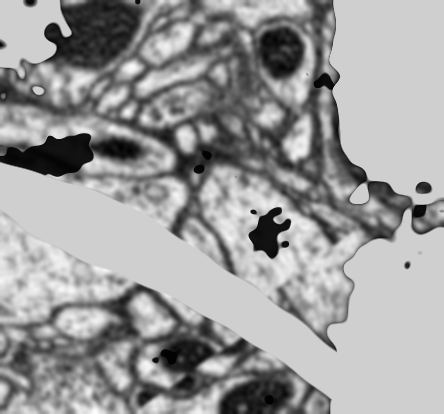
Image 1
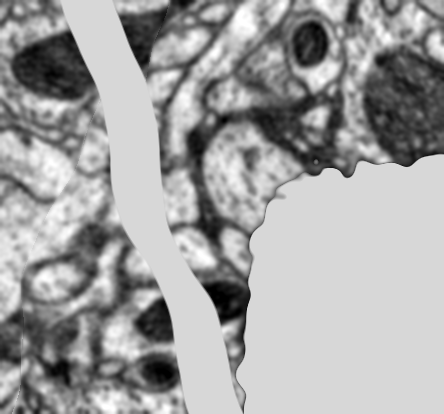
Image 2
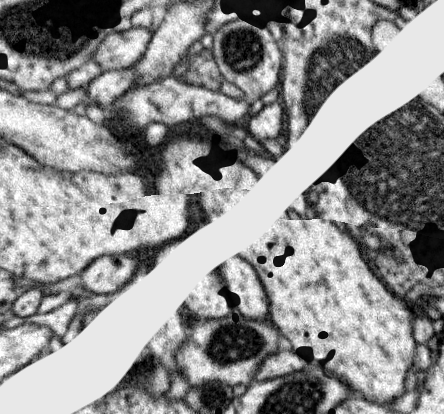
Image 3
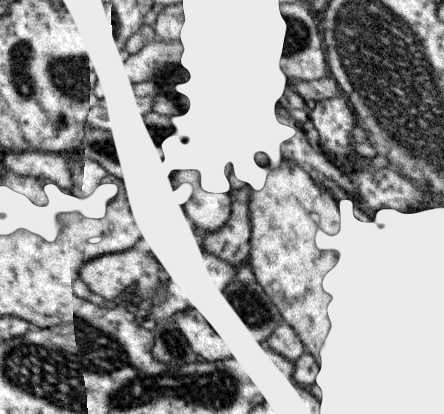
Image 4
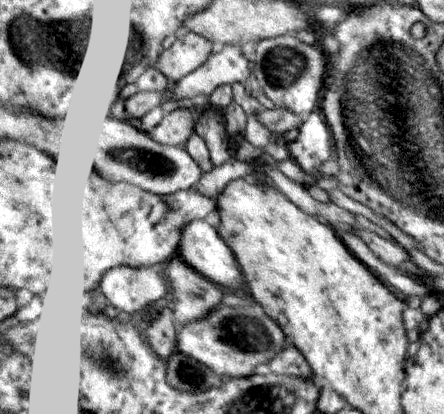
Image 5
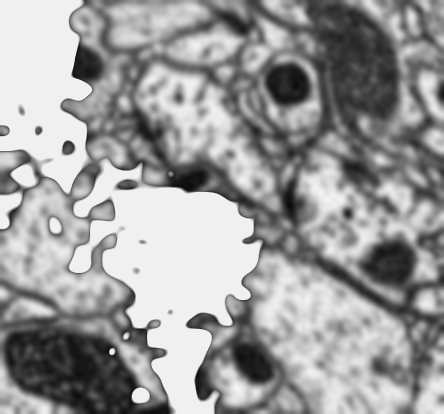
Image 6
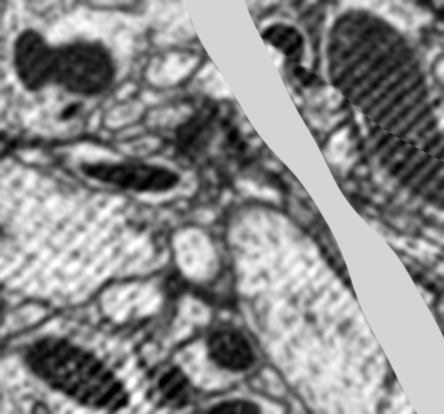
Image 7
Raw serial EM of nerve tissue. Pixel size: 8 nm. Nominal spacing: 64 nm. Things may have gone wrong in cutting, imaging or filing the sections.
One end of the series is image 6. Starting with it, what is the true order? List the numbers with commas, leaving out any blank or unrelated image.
6, 4, 7, 5, 1, 3, 2

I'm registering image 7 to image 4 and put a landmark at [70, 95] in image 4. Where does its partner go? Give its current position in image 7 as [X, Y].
[75, 85]

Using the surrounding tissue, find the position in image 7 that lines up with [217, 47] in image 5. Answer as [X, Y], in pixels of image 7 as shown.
[202, 64]

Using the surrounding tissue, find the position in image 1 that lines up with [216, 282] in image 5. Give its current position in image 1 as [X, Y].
[176, 312]

